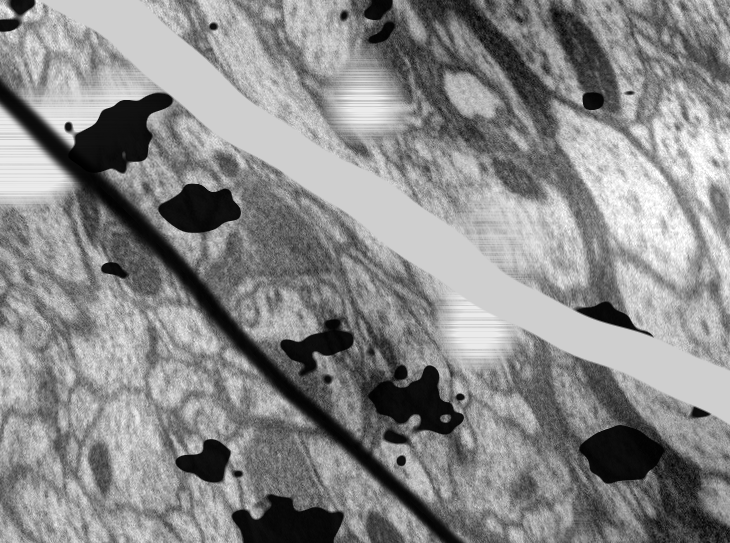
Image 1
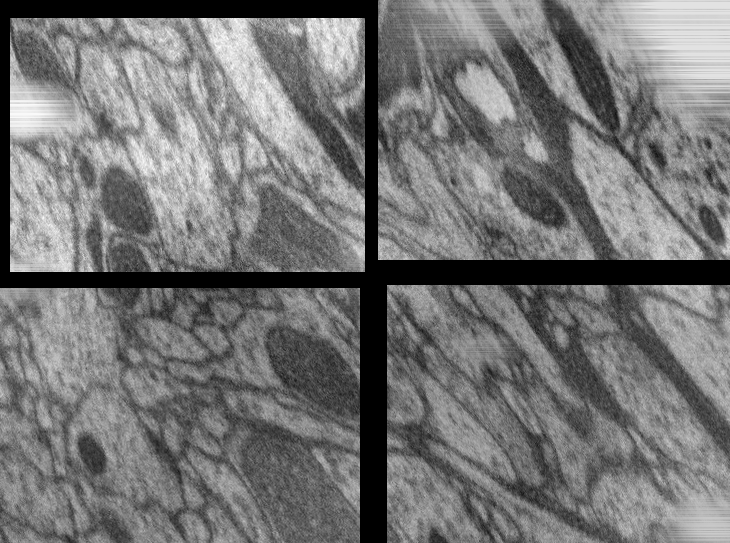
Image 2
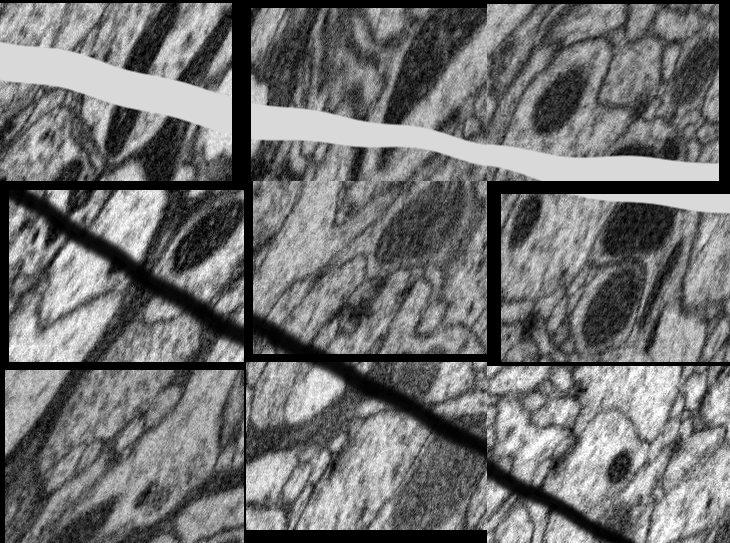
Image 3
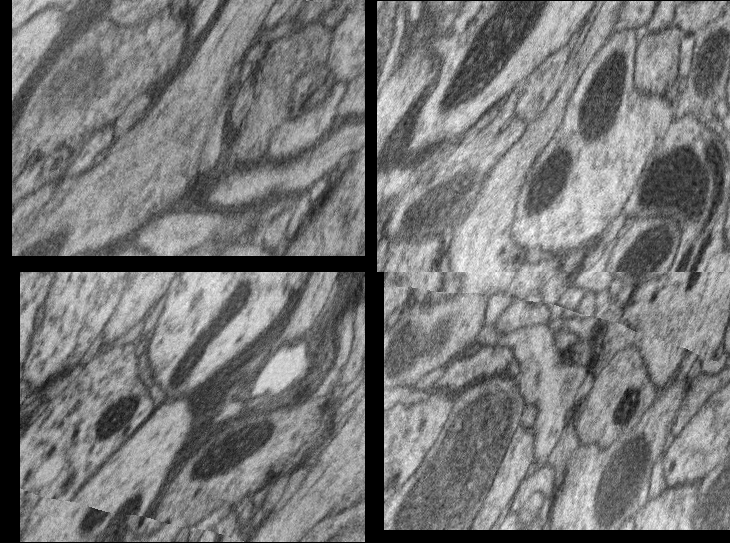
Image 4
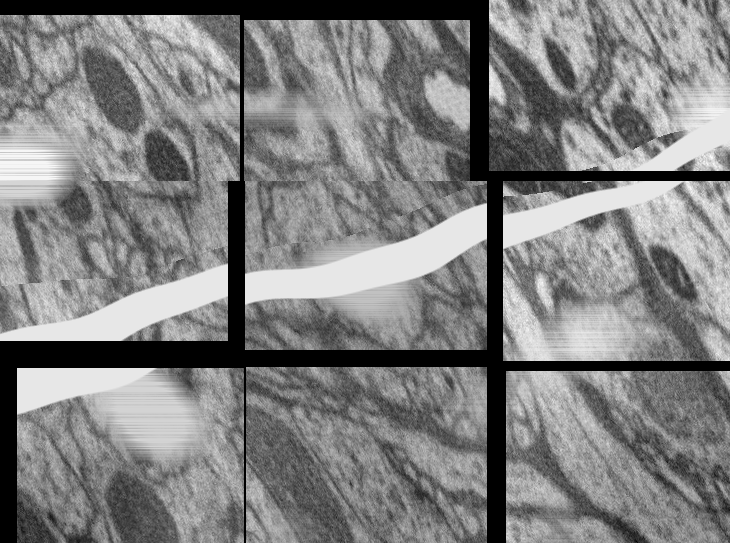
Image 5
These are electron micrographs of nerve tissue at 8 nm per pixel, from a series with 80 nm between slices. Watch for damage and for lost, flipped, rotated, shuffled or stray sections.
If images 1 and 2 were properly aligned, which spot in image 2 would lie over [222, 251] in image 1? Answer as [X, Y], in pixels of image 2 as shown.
[244, 250]

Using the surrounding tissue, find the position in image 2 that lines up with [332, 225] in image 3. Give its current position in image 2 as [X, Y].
[408, 202]

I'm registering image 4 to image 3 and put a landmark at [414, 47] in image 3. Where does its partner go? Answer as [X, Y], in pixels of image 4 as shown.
[473, 50]

